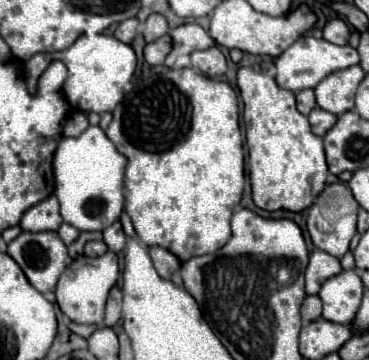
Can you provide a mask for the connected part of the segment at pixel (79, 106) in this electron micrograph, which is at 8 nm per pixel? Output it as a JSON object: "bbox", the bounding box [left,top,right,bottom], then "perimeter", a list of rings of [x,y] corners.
{"bbox":[26,34,136,112],"perimeter":[[[94,34],[94,36],[84,36],[78,38],[70,48],[62,52],[46,52],[46,54],[36,54],[26,62],[26,84],[28,92],[36,94],[38,92],[38,80],[42,72],[50,66],[50,62],[62,60],[68,68],[68,78],[62,86],[66,102],[80,112],[112,112],[116,104],[122,100],[122,88],[124,84],[132,78],[136,70],[136,54],[130,46],[122,44],[114,36],[108,34]]]}

